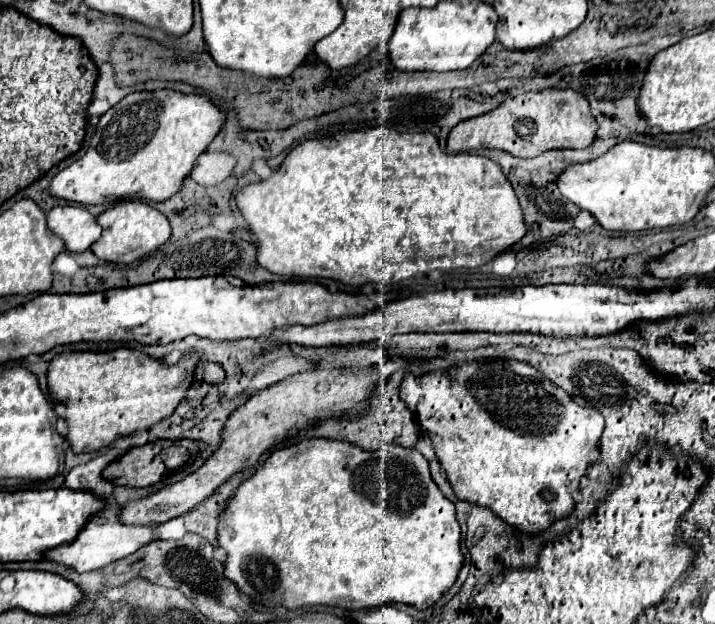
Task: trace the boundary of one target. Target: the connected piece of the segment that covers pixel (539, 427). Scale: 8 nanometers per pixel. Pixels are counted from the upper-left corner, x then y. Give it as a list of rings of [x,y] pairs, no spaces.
[[[491,360],[491,362],[483,362],[483,366],[479,362],[467,362],[461,368],[451,370],[451,372],[431,372],[431,374],[423,374],[423,376],[417,376],[417,378],[407,376],[401,382],[401,396],[407,402],[407,408],[411,408],[411,412],[417,416],[421,430],[433,440],[435,454],[437,454],[441,466],[445,468],[447,480],[453,486],[459,500],[489,508],[503,522],[519,528],[521,532],[529,534],[529,536],[541,534],[547,528],[551,528],[553,522],[571,516],[571,512],[575,510],[575,504],[577,504],[573,500],[573,492],[579,490],[581,478],[587,476],[587,468],[591,466],[591,452],[599,450],[599,440],[601,440],[601,434],[603,434],[603,428],[605,428],[605,420],[603,420],[601,412],[597,412],[595,408],[579,406],[563,388],[555,386],[539,370],[535,370],[533,366],[529,366],[525,362],[517,362],[517,360]]]

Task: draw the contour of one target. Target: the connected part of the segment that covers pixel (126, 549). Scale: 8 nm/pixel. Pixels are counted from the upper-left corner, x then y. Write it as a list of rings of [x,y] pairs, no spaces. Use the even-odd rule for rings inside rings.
[[[111,504],[111,508],[107,512],[101,512],[99,516],[95,516],[95,522],[87,524],[87,528],[83,528],[83,534],[79,534],[79,540],[75,540],[75,544],[71,546],[63,546],[63,548],[55,548],[55,552],[51,552],[51,556],[47,556],[47,560],[55,560],[59,564],[71,566],[77,572],[91,572],[97,568],[103,568],[107,564],[113,564],[133,552],[137,552],[139,548],[151,544],[153,540],[157,540],[157,528],[159,526],[127,526],[119,522],[119,512],[121,508],[117,504]]]

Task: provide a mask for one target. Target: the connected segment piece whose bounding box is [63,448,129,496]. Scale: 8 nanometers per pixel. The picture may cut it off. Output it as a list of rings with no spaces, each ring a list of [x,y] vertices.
[[[109,448],[103,456],[97,456],[89,460],[87,464],[75,466],[67,476],[65,476],[65,488],[71,490],[93,490],[97,496],[113,496],[113,484],[105,480],[101,474],[103,470],[121,458],[129,448]]]

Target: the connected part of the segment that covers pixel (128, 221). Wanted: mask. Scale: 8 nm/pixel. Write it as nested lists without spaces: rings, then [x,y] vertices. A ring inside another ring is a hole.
[[[127,200],[127,202],[117,202],[113,208],[105,210],[97,218],[99,226],[103,228],[103,236],[99,244],[93,244],[91,252],[103,260],[103,262],[113,262],[113,264],[133,264],[139,262],[141,258],[157,252],[167,240],[171,238],[171,226],[169,220],[155,208],[147,206],[141,200]]]

